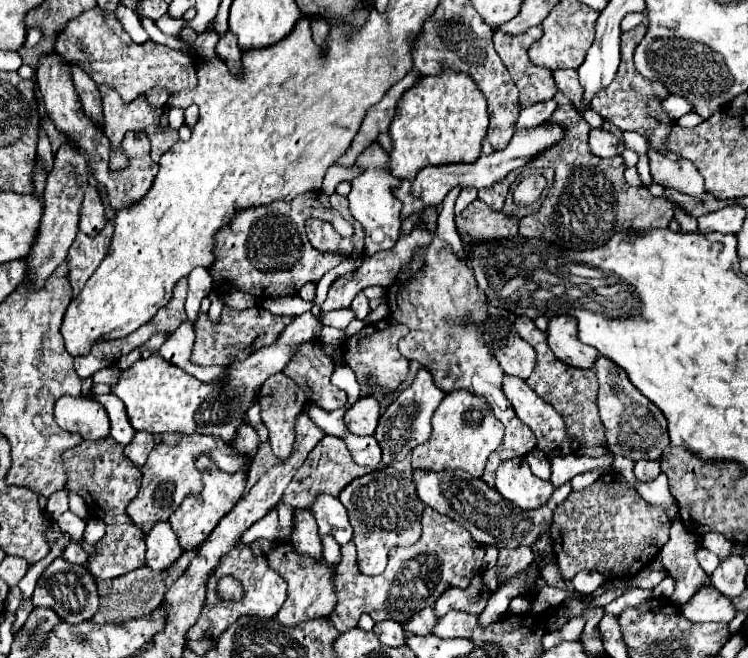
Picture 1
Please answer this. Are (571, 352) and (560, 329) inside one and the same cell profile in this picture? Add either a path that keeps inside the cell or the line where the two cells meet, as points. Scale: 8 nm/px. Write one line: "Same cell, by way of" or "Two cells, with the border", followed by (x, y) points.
Same cell, by way of (563, 341)

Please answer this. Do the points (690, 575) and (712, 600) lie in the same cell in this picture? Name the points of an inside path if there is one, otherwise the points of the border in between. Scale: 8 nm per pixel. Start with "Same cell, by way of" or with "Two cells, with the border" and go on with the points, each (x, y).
Two cells, with the border (680, 608), (688, 603), (702, 587), (711, 584)

